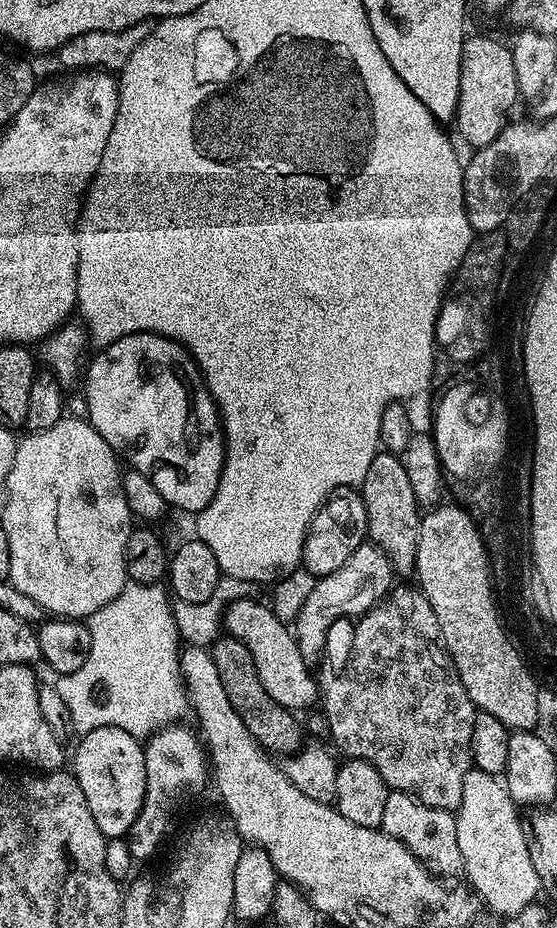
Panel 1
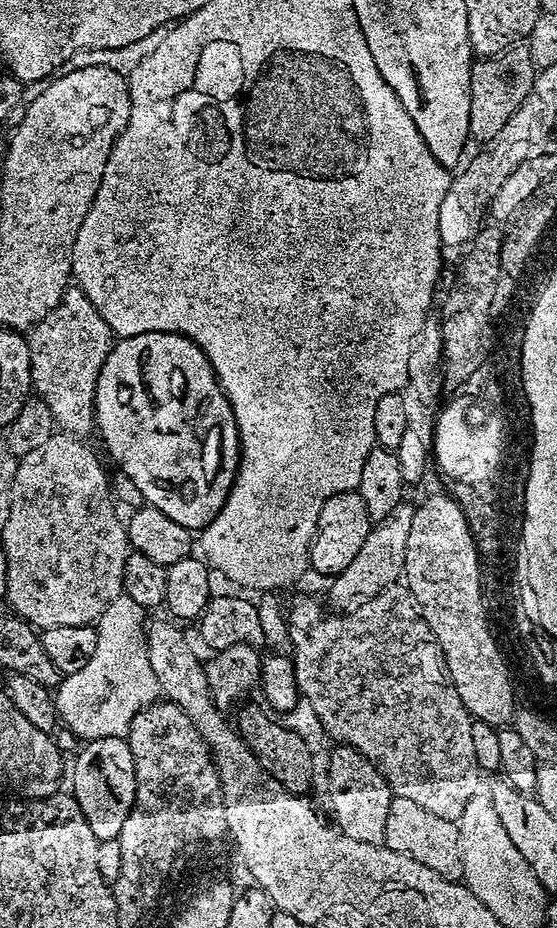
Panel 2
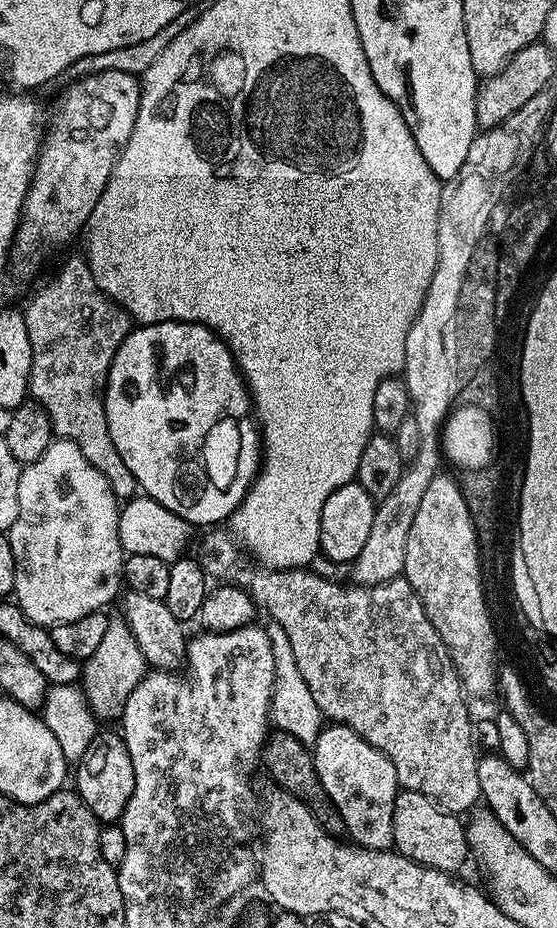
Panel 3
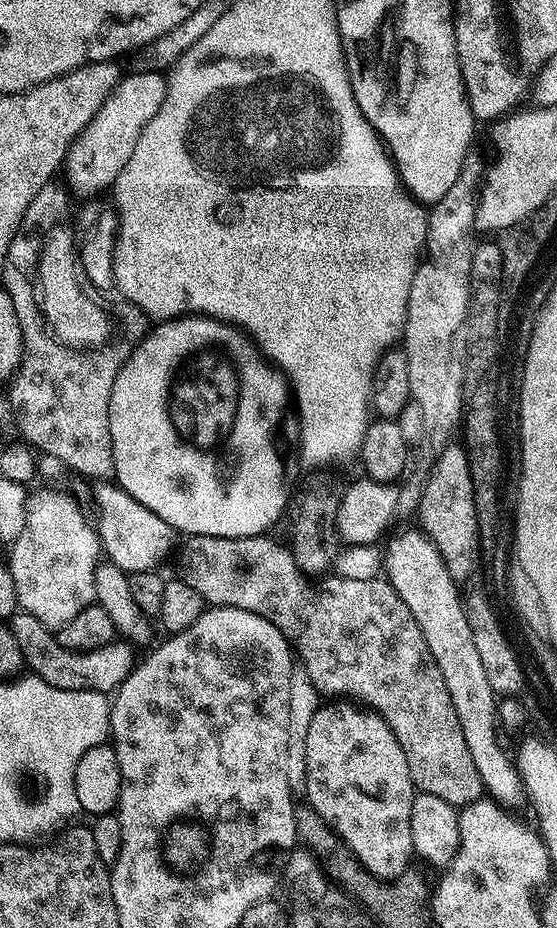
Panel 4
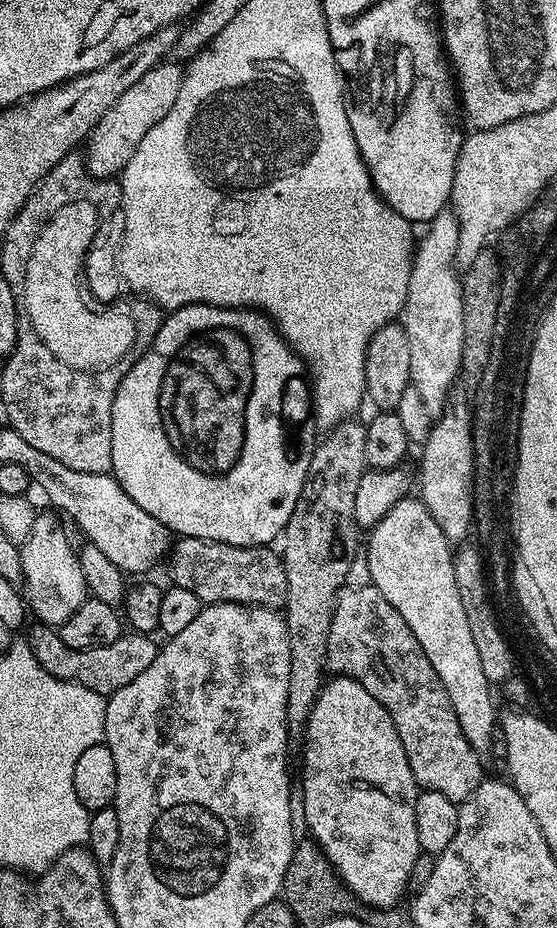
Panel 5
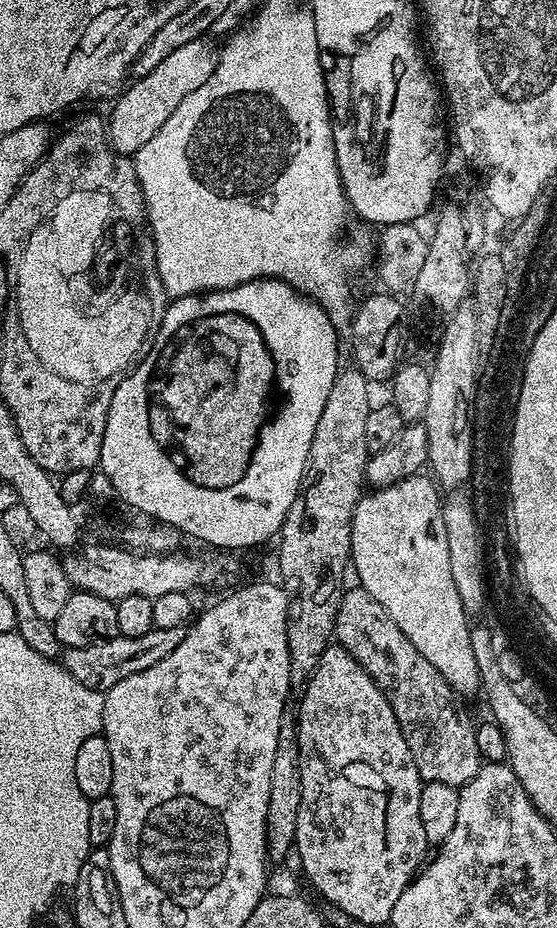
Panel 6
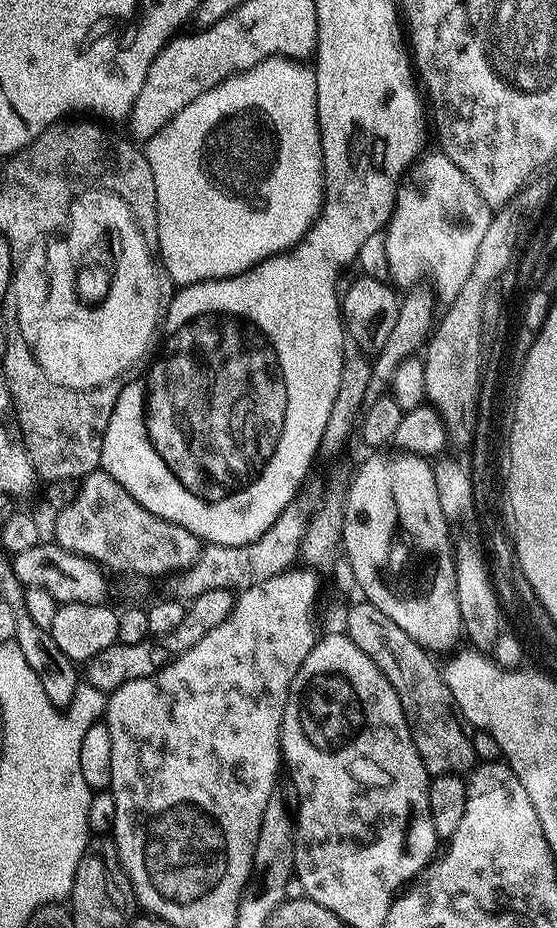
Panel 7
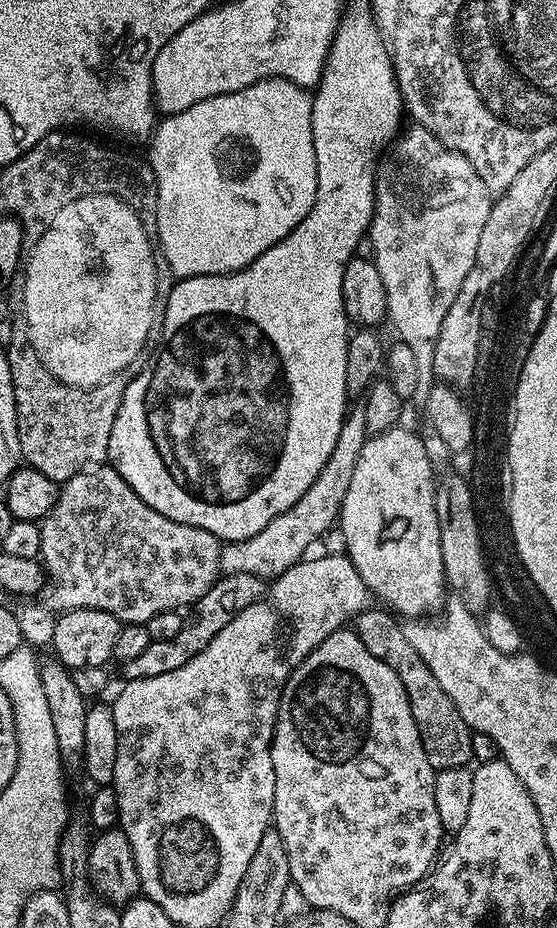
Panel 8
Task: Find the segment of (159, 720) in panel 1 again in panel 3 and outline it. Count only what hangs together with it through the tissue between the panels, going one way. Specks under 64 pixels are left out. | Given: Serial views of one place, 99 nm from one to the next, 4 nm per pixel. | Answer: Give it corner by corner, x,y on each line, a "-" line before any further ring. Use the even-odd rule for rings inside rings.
123,618
109,619
106,635
98,650
94,650
82,668
85,697
79,692
79,687
57,684
47,689
44,699
43,722
50,726
54,738
58,738
58,746
62,746
67,760
76,762
82,754
86,754
90,742
98,734
96,716
101,716
104,720
112,720
115,716
117,719
123,713
134,686
138,686
145,674
146,661
138,650
138,642
134,642
134,634
128,629
128,624

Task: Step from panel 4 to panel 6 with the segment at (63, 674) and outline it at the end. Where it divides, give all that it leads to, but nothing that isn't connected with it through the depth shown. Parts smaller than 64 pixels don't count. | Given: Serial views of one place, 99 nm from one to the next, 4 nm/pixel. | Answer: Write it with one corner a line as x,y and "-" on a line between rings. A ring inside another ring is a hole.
187,627
152,628
150,634
142,634
139,638
118,635
112,640
94,642
90,646
64,648
62,666
74,679
82,682
82,686
103,694
118,686
122,678
130,678
130,674
142,674
142,670
162,662
162,658
173,652
182,642
182,638
186,638
187,633

